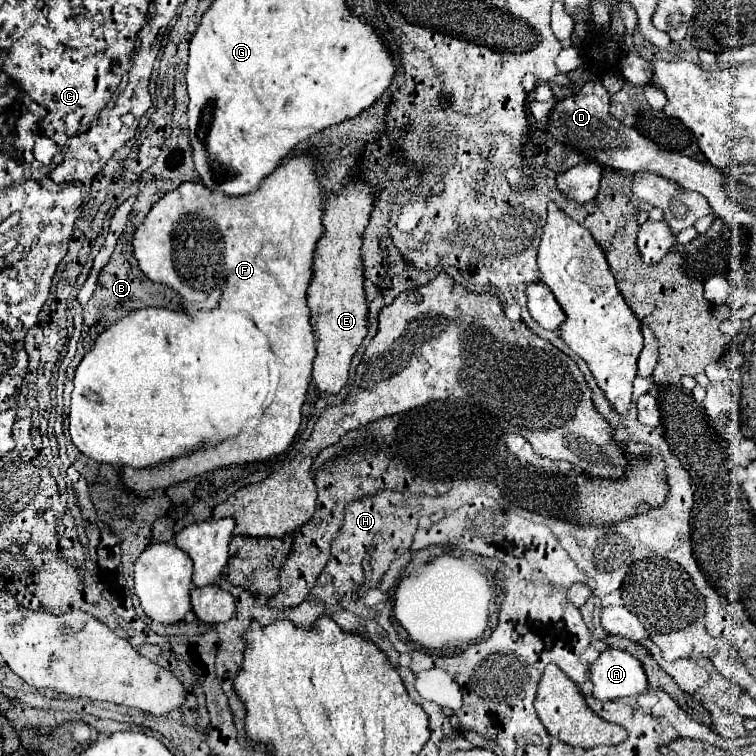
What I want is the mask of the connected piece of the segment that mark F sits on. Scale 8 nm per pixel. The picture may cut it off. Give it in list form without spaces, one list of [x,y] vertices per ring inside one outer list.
[[[289,158],[261,182],[261,188],[257,188],[257,192],[237,198],[229,198],[221,192],[211,192],[201,182],[185,182],[177,190],[167,192],[151,208],[145,222],[137,228],[133,236],[133,248],[143,274],[153,282],[167,284],[183,298],[183,302],[189,302],[195,308],[225,308],[249,314],[257,328],[271,342],[271,350],[277,360],[277,376],[273,384],[273,396],[269,396],[265,414],[257,424],[245,428],[237,438],[207,450],[199,450],[193,456],[159,464],[155,468],[123,468],[123,484],[135,494],[143,494],[157,488],[169,488],[191,476],[201,476],[223,466],[269,460],[273,456],[283,454],[291,446],[295,434],[299,432],[301,406],[305,402],[305,392],[311,382],[311,370],[315,360],[315,336],[311,328],[309,306],[305,304],[305,292],[311,282],[313,252],[323,234],[323,194],[317,164],[317,158]]]

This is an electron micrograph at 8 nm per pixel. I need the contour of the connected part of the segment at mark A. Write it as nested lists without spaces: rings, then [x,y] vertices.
[[[607,648],[589,668],[589,678],[593,682],[593,698],[615,700],[625,696],[635,696],[647,690],[647,676],[641,662],[617,648]]]

